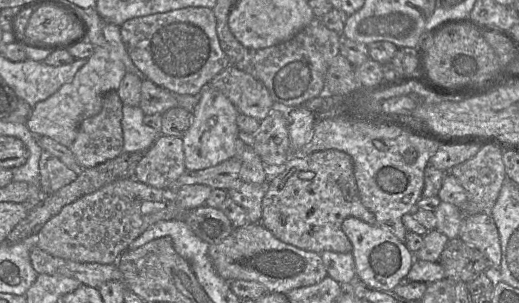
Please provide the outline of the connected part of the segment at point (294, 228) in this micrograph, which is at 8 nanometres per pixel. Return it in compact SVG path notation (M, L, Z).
M327 149L323 151L316 151L308 155L292 155L281 168L270 170L268 188L262 199L262 218L260 223L266 229L268 229L277 239L300 249L316 252L319 254L324 251L349 253L352 252L352 244L342 230L342 222L346 218L352 217L353 215L355 218L362 220L362 218L360 218L362 214L371 214L371 224L369 225L377 225L374 214L363 205L360 199L358 187L354 176L354 165L351 156L343 151Z

